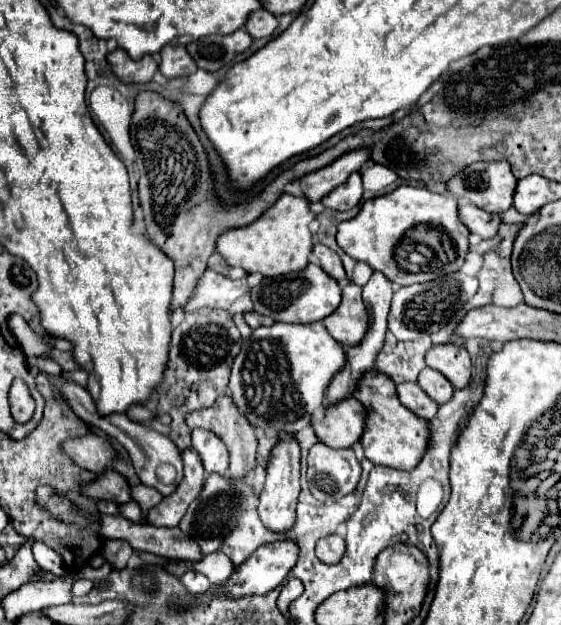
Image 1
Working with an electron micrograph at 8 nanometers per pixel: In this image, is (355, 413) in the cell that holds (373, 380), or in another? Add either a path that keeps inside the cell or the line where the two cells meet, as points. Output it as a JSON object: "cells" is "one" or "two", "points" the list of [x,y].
{"cells":"two","points":[[352,395],[367,410],[365,429],[360,442]]}

